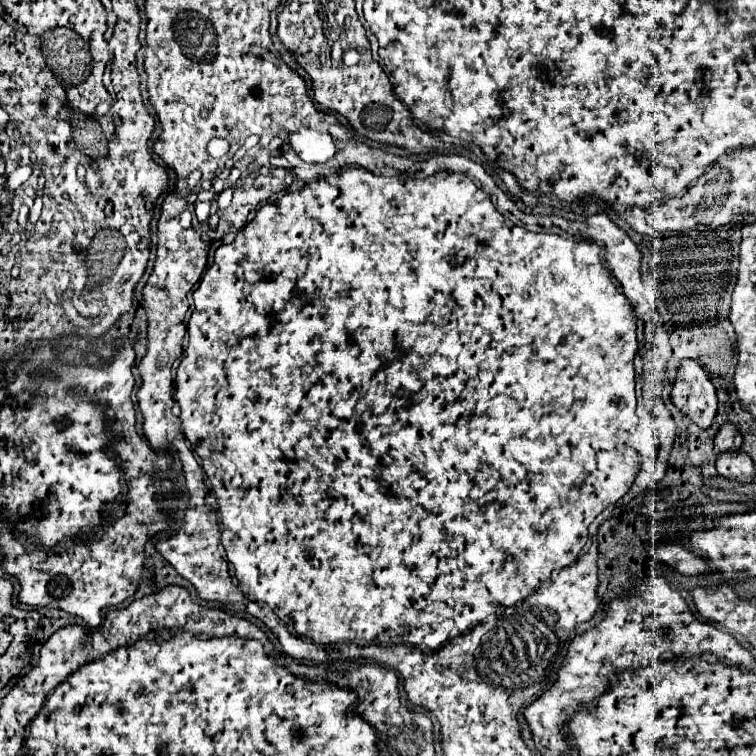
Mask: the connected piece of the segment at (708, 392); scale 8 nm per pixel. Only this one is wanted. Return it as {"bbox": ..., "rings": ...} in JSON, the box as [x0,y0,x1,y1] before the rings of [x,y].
{"bbox":[671,360,717,430],"rings":[[[685,360],[681,364],[671,390],[671,402],[701,430],[713,424],[717,414],[717,392],[707,372],[695,360]]]}

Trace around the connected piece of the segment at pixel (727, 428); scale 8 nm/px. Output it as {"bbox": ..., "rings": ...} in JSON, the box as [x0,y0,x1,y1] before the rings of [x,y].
{"bbox":[715,424,743,454],"rings":[[[725,424],[715,436],[715,454],[739,452],[743,446],[743,436],[733,424]]]}

